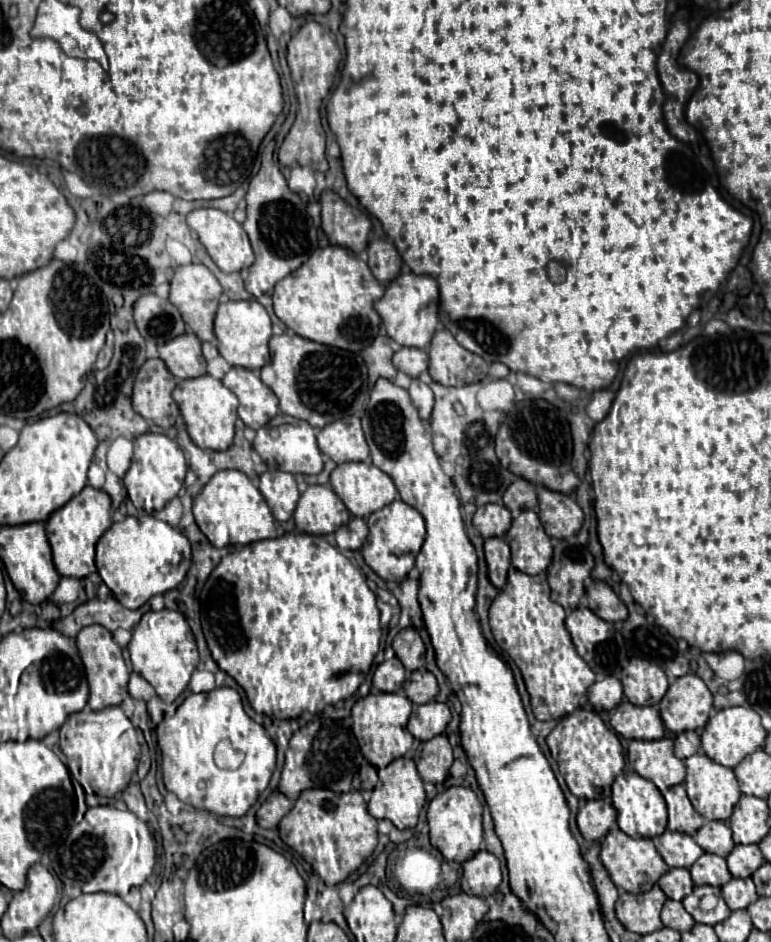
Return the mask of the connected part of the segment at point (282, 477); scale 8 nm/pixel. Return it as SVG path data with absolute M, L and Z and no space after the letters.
M282 470L264 472L260 476L260 492L266 498L268 508L272 510L278 522L286 522L292 516L296 502L300 498L294 476Z

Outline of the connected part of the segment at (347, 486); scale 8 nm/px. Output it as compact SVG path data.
M344 462L338 464L330 474L330 484L338 498L346 504L346 508L352 512L352 516L366 518L372 512L384 508L396 498L396 486L388 474L384 474L380 468L376 468L372 462Z

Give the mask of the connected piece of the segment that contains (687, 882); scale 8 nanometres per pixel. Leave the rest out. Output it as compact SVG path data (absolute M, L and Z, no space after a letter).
M670 868L660 880L658 886L662 888L662 892L672 898L672 900L682 900L684 896L688 896L694 888L690 872L686 868Z

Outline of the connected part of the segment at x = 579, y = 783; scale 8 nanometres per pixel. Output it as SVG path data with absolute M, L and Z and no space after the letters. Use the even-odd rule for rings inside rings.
M578 708L572 714L564 716L556 724L556 728L546 736L546 744L574 796L584 800L610 798L610 786L624 768L622 744L618 736L606 728L606 724L596 712Z

